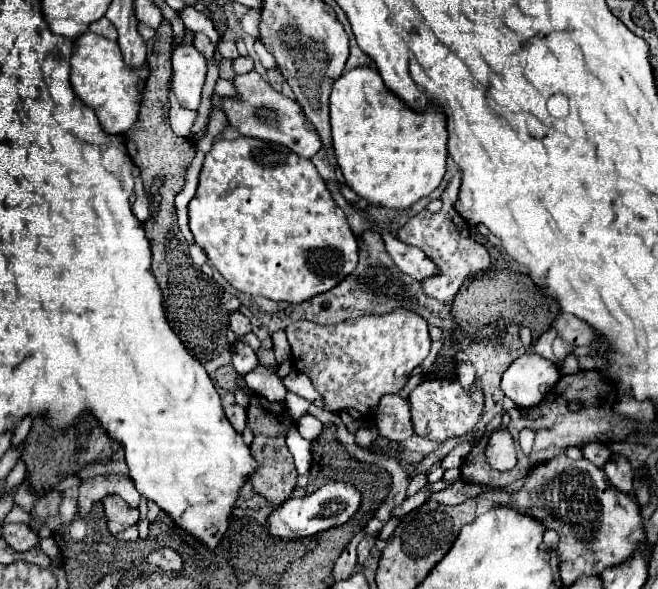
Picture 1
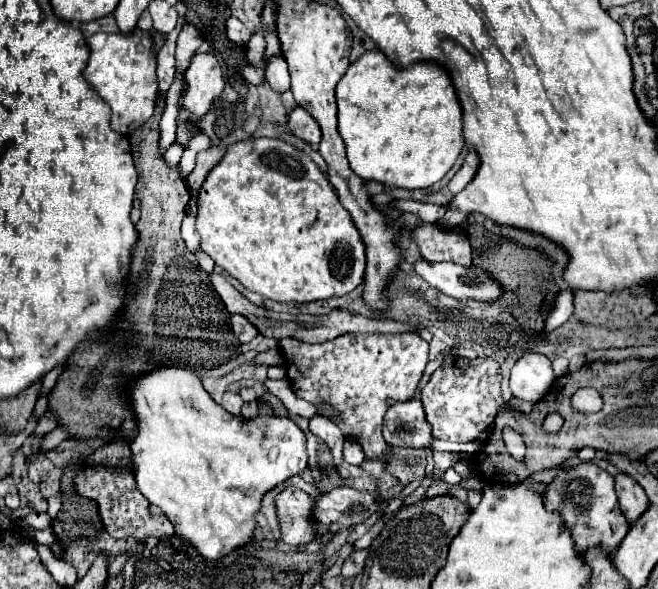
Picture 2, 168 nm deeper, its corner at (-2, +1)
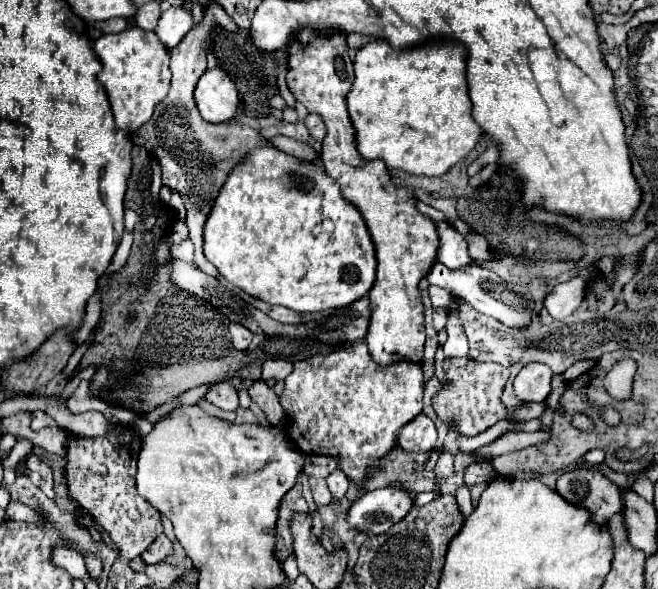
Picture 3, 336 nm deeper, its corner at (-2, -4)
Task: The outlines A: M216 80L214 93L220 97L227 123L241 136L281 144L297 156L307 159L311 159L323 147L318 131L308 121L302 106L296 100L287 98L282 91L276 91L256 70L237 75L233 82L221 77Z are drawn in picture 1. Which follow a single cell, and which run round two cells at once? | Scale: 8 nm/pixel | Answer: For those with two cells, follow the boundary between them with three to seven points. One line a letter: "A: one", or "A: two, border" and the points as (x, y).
A: two, border (232, 82), (232, 86), (237, 94), (220, 97)

